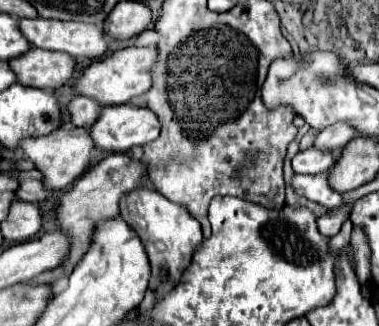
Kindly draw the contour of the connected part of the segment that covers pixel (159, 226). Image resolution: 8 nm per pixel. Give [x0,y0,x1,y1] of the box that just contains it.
[119,186,203,300]

